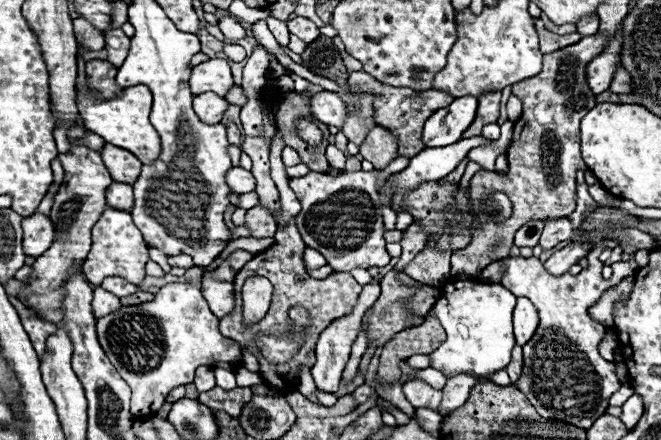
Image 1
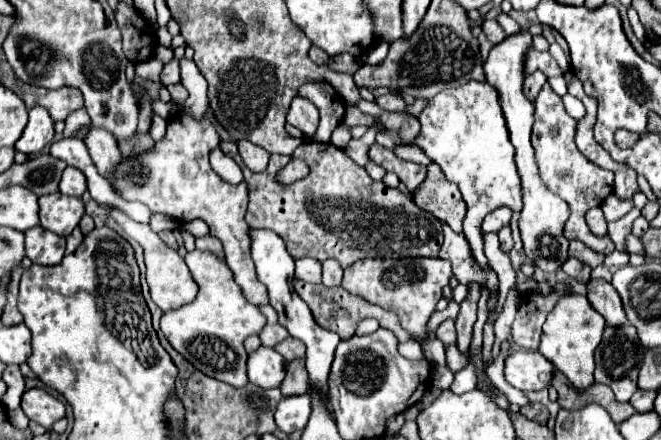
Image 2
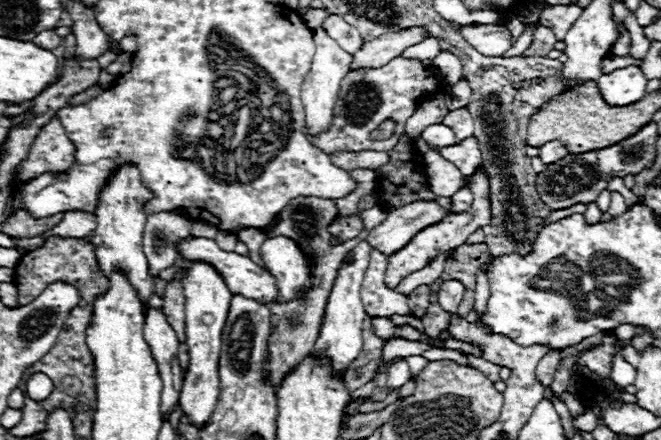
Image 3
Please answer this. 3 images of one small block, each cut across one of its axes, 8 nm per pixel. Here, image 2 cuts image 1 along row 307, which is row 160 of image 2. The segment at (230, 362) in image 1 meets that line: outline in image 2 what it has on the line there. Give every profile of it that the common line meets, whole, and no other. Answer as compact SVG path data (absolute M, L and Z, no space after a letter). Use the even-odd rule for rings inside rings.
M182 116L182 120L174 118L168 122L164 140L156 142L154 150L120 162L114 186L124 200L138 200L152 212L170 214L180 222L202 218L210 226L210 232L224 244L226 264L232 270L236 284L242 288L244 298L250 304L268 304L266 286L256 280L254 262L250 258L248 224L244 220L248 186L230 186L210 168L208 154L218 144L220 138L216 128L206 116L200 122L190 116Z

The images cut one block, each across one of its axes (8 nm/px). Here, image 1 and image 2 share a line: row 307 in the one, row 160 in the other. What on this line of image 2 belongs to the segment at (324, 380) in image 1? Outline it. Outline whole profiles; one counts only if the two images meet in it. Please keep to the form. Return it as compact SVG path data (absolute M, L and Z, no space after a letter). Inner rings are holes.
M370 126L370 130L368 130L362 138L358 138L358 140L350 140L350 142L348 142L348 146L346 146L346 154L348 154L356 164L366 166L366 164L370 162L368 150L370 150L370 146L374 144L376 134L378 134L376 126Z

